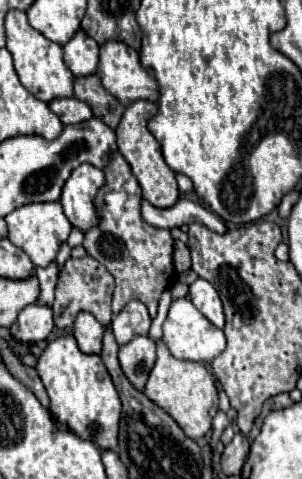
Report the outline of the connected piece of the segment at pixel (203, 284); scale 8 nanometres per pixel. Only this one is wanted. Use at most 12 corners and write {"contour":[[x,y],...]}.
{"contour":[[211,282],[189,286],[195,308],[217,328],[225,326],[223,302]]}

